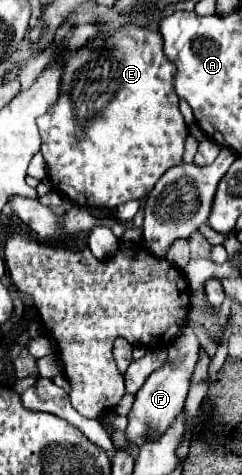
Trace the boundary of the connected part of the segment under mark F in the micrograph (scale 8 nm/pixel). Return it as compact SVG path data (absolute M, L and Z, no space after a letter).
M183 329L181 335L177 335L171 341L171 345L167 349L167 361L157 371L153 371L151 377L145 381L145 385L137 391L133 409L129 413L129 427L127 427L129 443L141 447L145 443L147 429L149 429L149 433L159 435L161 431L165 431L171 425L173 417L177 417L177 413L183 411L191 375L199 361L199 351L201 351L201 345L191 329Z

